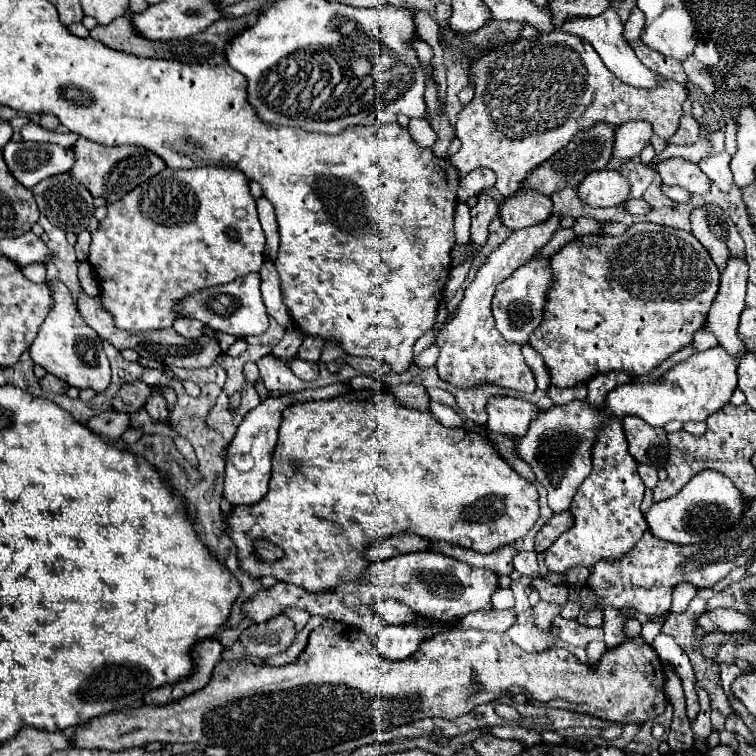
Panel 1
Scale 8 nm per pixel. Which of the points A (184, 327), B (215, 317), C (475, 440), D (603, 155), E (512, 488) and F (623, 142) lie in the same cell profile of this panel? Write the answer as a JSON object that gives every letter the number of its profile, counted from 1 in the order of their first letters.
{"A":1,"B":2,"C":3,"D":4,"E":3,"F":5}

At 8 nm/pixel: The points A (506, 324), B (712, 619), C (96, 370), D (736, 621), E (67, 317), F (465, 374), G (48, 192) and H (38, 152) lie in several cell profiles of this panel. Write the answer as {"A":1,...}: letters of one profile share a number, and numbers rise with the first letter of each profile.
{"A":1,"B":2,"C":3,"D":2,"E":3,"F":4,"G":5,"H":6}

